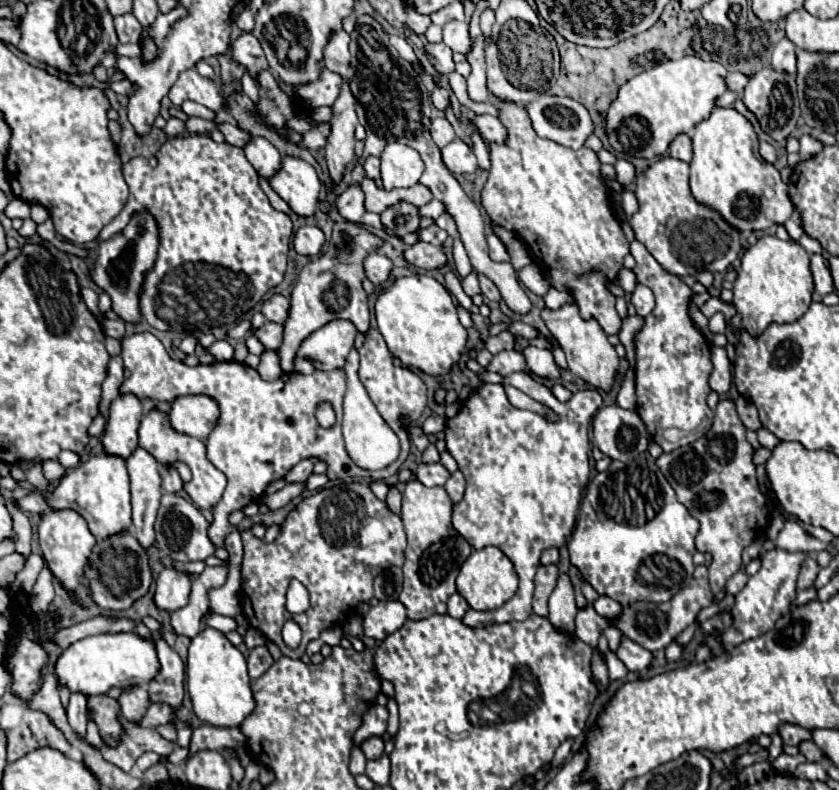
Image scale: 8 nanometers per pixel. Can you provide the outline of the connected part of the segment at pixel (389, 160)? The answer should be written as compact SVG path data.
M390 142L384 148L380 160L382 160L380 170L382 170L384 190L410 188L420 180L420 176L424 172L418 152L400 142Z

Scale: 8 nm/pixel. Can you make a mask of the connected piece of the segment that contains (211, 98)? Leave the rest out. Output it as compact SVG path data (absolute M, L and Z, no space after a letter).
M194 68L192 70L184 70L176 84L170 88L168 98L174 106L180 106L184 100L194 100L214 112L218 112L222 108L222 96L216 88L216 84L204 76L200 76Z

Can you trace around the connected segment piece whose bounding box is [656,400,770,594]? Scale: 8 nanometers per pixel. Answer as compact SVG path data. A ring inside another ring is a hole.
M720 400L714 410L714 424L688 448L672 450L656 458L656 466L662 470L666 480L676 492L690 514L700 522L696 536L696 550L710 552L712 564L708 568L708 580L714 594L718 594L726 582L742 566L742 550L762 534L768 524L768 500L758 488L756 466L752 462L754 448L746 440L746 428L738 418L732 400Z

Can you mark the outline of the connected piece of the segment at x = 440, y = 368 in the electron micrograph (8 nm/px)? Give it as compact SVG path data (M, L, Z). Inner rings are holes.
M406 276L390 284L376 300L376 322L390 352L410 368L418 368L430 376L442 376L458 364L468 332L460 324L450 292L432 276Z

